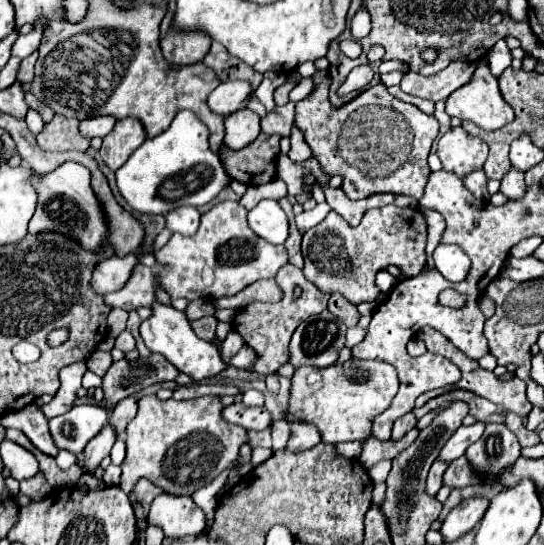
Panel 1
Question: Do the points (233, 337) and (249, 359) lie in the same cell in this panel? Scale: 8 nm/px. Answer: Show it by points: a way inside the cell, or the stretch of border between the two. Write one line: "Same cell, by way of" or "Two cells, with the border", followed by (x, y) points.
Two cells, with the border (230, 364), (231, 357), (234, 357), (246, 344)

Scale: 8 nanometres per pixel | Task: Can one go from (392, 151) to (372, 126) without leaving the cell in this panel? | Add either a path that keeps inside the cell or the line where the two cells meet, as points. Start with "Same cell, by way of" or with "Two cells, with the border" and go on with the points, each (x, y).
Same cell, by way of (383, 138)

